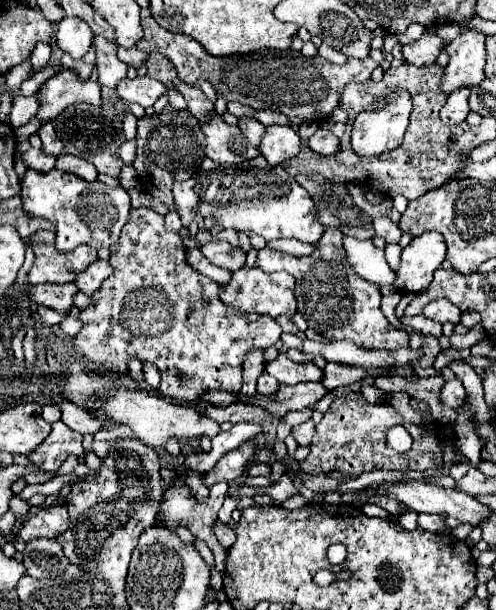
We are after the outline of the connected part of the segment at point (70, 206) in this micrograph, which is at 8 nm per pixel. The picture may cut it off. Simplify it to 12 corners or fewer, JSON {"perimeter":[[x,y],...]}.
{"perimeter":[[26,170],[30,216],[58,252],[114,246],[130,214],[122,186]]}

